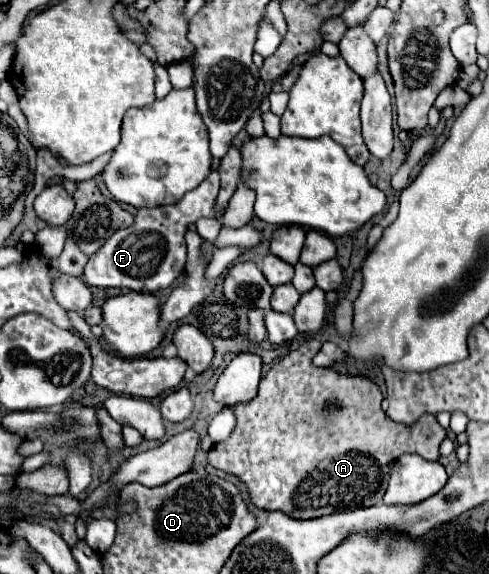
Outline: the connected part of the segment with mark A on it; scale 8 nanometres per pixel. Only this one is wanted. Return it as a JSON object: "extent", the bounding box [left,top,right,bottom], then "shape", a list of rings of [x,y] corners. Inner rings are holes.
{"extent":[209,339,447,519],"shape":[[[309,339],[273,365],[261,379],[257,397],[231,407],[237,417],[237,427],[231,437],[209,451],[209,463],[213,467],[237,475],[247,483],[251,501],[257,507],[267,511],[279,509],[297,519],[313,519],[381,503],[395,459],[403,453],[419,453],[429,461],[437,461],[441,457],[439,445],[447,437],[447,431],[433,415],[421,417],[411,427],[391,421],[381,409],[383,395],[371,379],[315,367],[311,357],[317,351],[319,341]]]}

